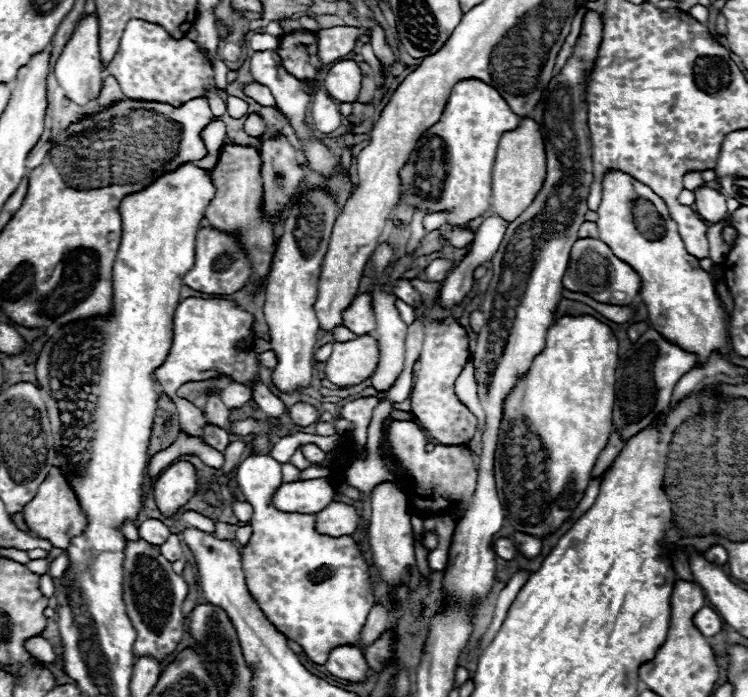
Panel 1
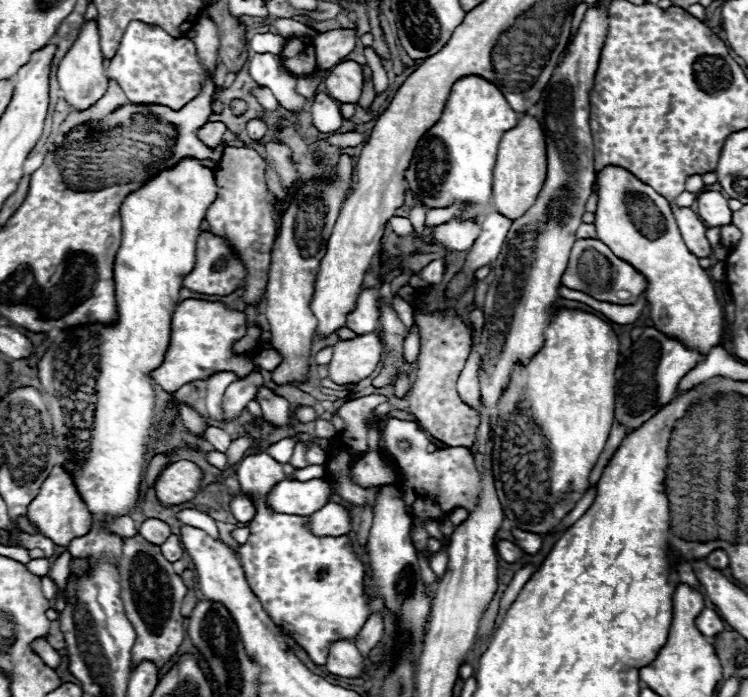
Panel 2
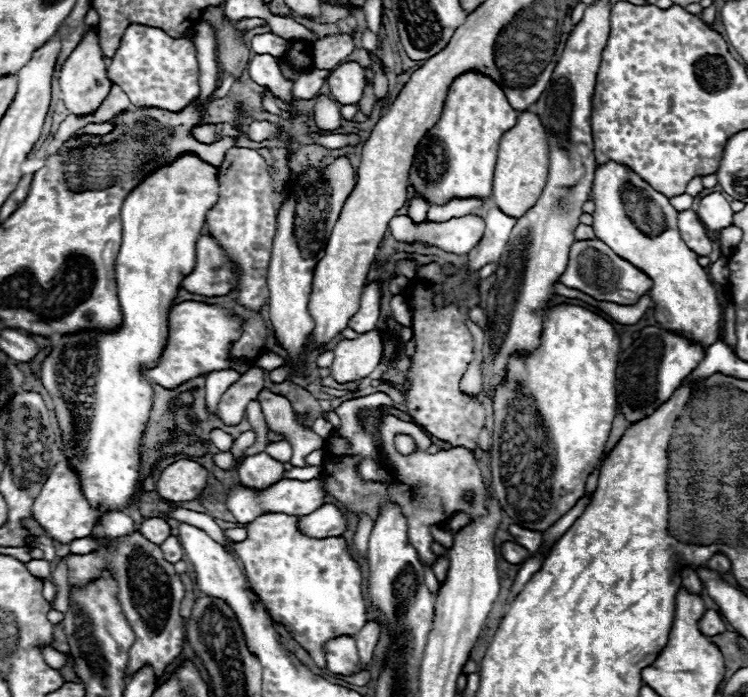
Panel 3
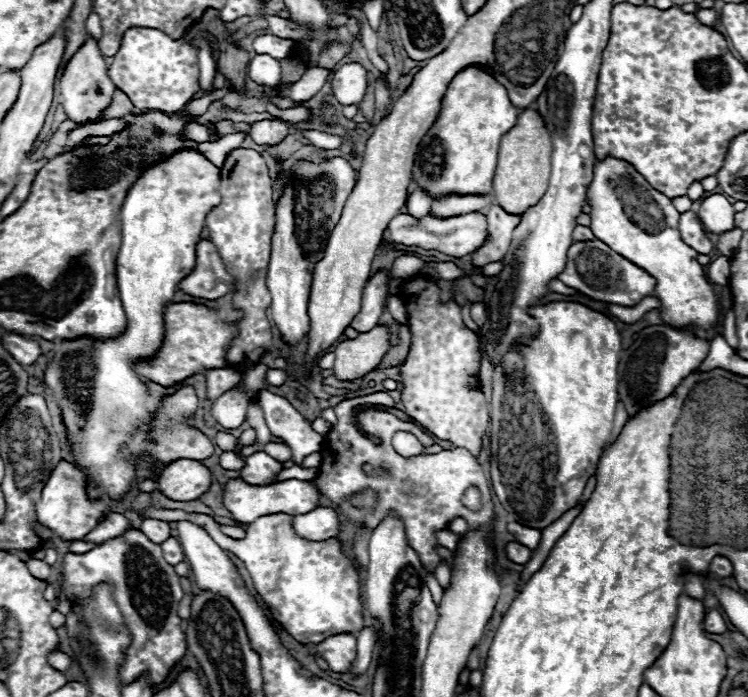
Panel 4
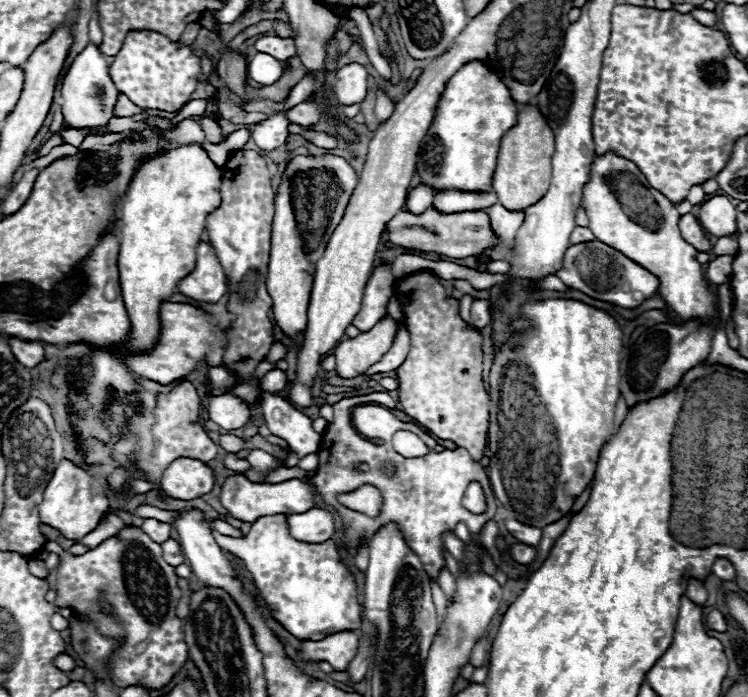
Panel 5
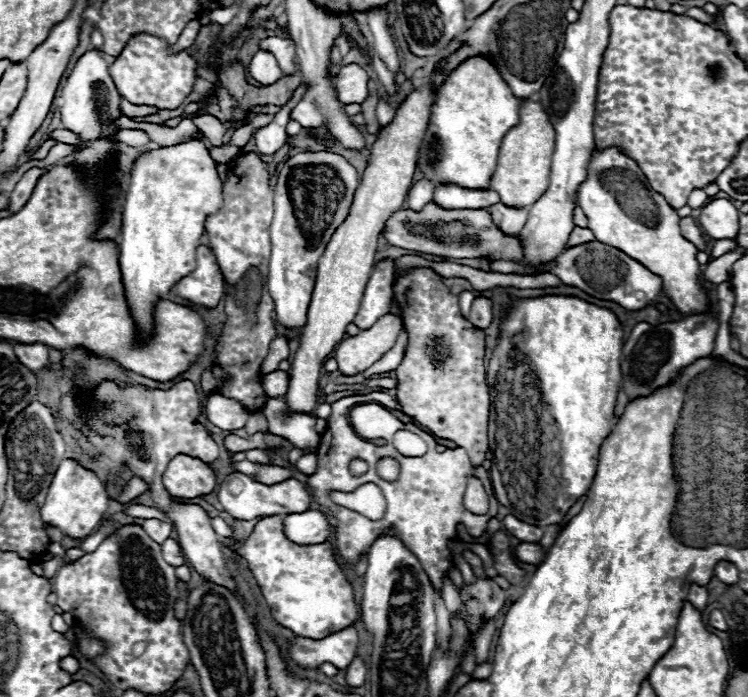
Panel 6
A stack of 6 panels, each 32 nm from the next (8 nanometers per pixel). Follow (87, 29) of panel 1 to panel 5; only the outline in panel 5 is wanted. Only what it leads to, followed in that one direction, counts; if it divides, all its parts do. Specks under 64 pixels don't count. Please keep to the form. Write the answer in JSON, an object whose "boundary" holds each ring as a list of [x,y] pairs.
{"boundary":[[[88,44],[70,64],[68,72],[62,78],[62,112],[64,120],[72,124],[72,128],[90,128],[106,124],[112,118],[112,108],[116,104],[116,86],[108,76],[108,62],[104,60],[100,48],[96,44]]]}

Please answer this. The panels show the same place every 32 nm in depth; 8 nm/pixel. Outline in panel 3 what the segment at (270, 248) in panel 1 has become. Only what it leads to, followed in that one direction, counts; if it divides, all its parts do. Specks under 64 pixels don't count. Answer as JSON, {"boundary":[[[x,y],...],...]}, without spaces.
{"boundary":[[[230,148],[224,156],[224,162],[218,166],[218,184],[220,184],[220,200],[208,210],[206,224],[210,234],[224,246],[228,258],[242,268],[240,284],[238,284],[238,302],[252,310],[252,316],[244,322],[244,334],[240,340],[232,344],[230,354],[234,358],[256,360],[266,348],[266,334],[268,328],[262,322],[260,308],[268,302],[268,288],[266,288],[266,272],[270,264],[270,250],[272,240],[276,234],[276,216],[278,204],[272,200],[274,192],[270,188],[268,178],[268,164],[266,160],[250,150],[250,148]]]}

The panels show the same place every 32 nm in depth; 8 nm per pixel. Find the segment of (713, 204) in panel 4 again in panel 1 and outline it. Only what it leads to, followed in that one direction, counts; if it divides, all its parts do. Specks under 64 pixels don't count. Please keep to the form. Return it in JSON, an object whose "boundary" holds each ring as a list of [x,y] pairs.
{"boundary":[[[702,184],[700,188],[694,190],[694,204],[696,212],[708,222],[714,224],[724,218],[726,214],[726,196],[720,190],[710,188],[708,184]]]}

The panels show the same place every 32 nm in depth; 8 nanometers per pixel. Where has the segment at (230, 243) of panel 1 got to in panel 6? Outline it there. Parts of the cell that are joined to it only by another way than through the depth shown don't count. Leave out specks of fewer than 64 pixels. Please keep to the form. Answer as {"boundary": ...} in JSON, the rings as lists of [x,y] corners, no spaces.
{"boundary":[[[200,244],[196,248],[196,270],[178,282],[174,292],[204,306],[216,306],[220,302],[226,292],[224,276],[210,246]]]}

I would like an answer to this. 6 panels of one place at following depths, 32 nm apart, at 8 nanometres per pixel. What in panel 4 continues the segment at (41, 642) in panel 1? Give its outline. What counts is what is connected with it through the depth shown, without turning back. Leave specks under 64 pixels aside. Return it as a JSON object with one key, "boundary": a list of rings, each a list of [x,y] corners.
{"boundary":[[[50,652],[48,654],[48,664],[56,670],[66,670],[70,666],[70,656],[66,656],[64,652]]]}

